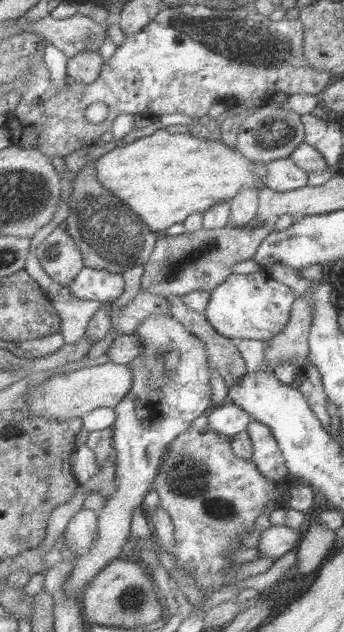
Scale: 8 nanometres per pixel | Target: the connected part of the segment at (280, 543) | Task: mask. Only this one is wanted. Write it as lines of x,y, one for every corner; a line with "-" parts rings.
285,525
273,526
261,536
258,547
259,556
273,557
275,560
285,556
287,552
300,544
305,531
305,528
295,530

